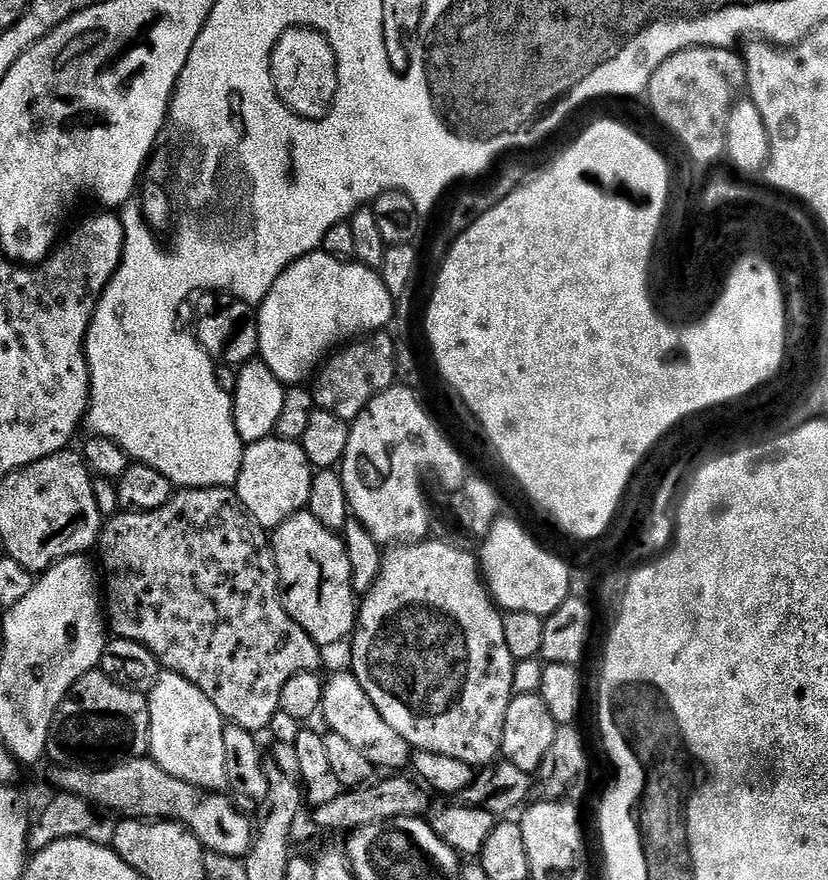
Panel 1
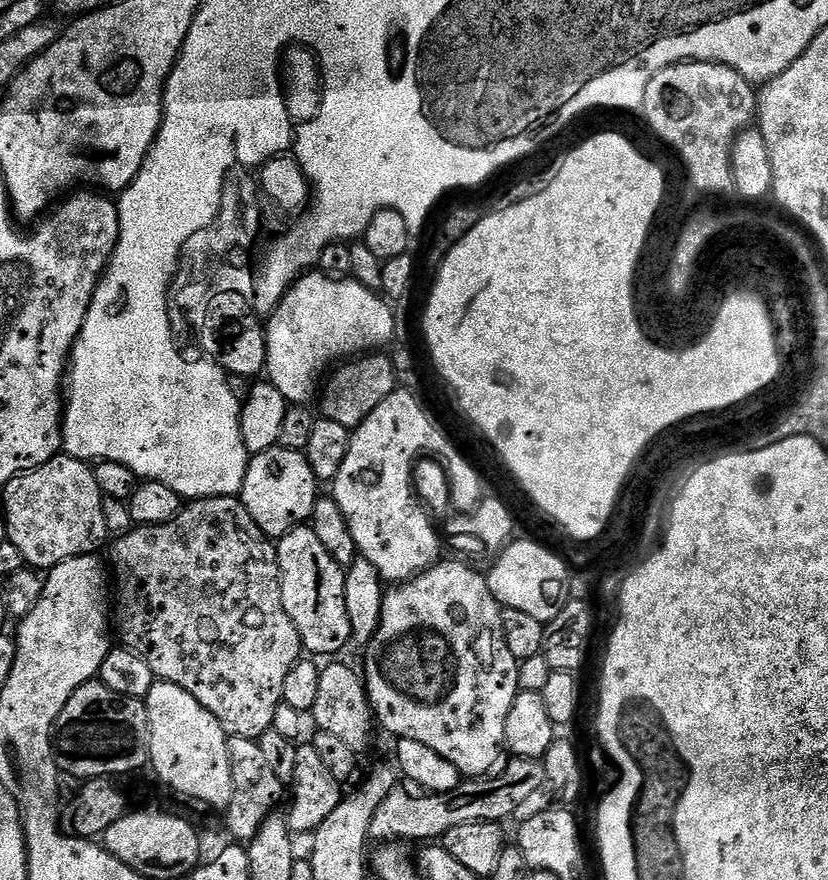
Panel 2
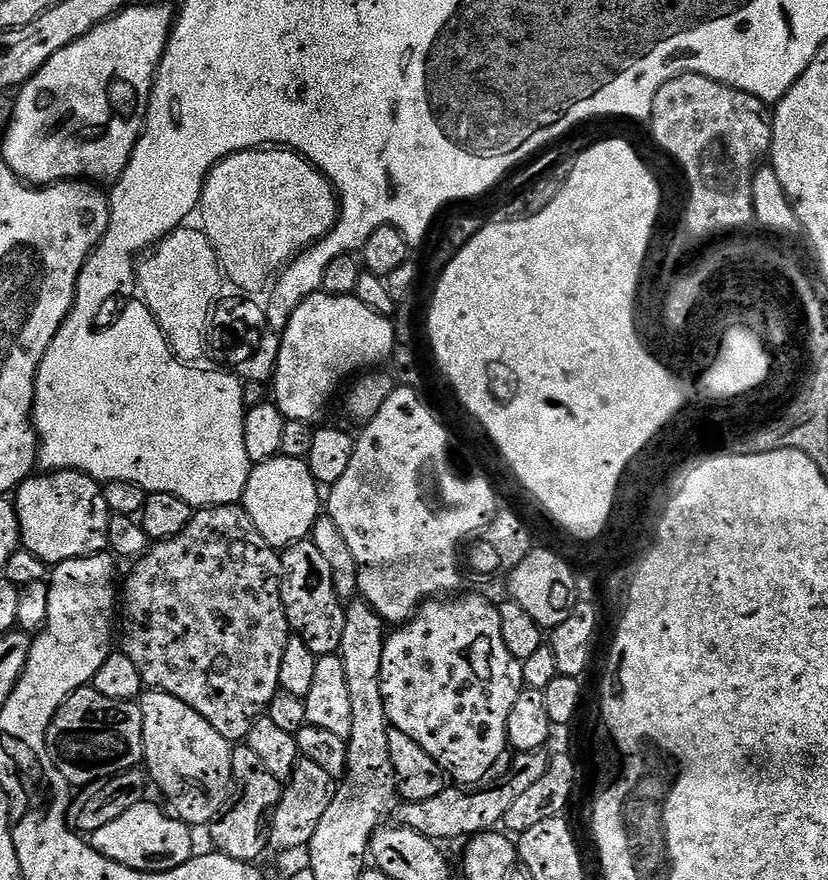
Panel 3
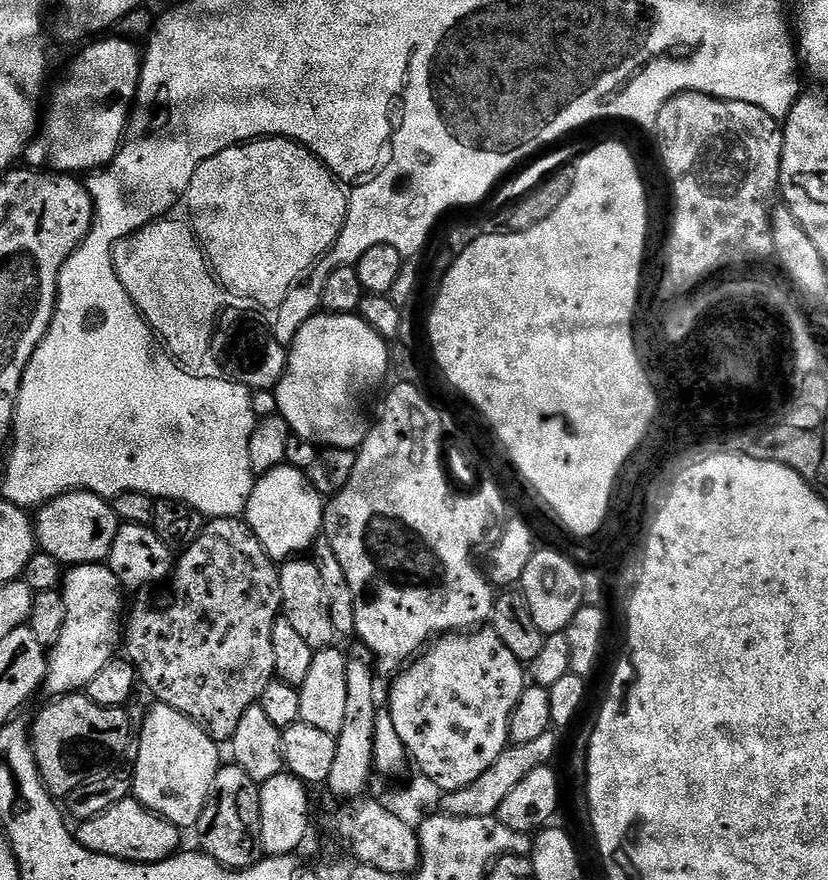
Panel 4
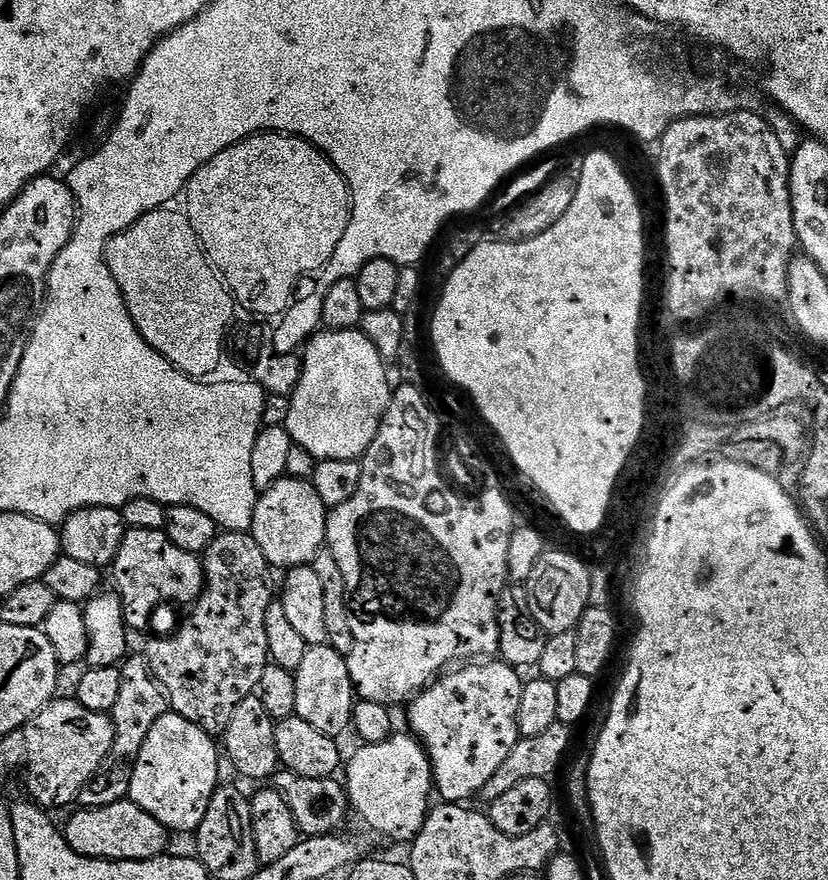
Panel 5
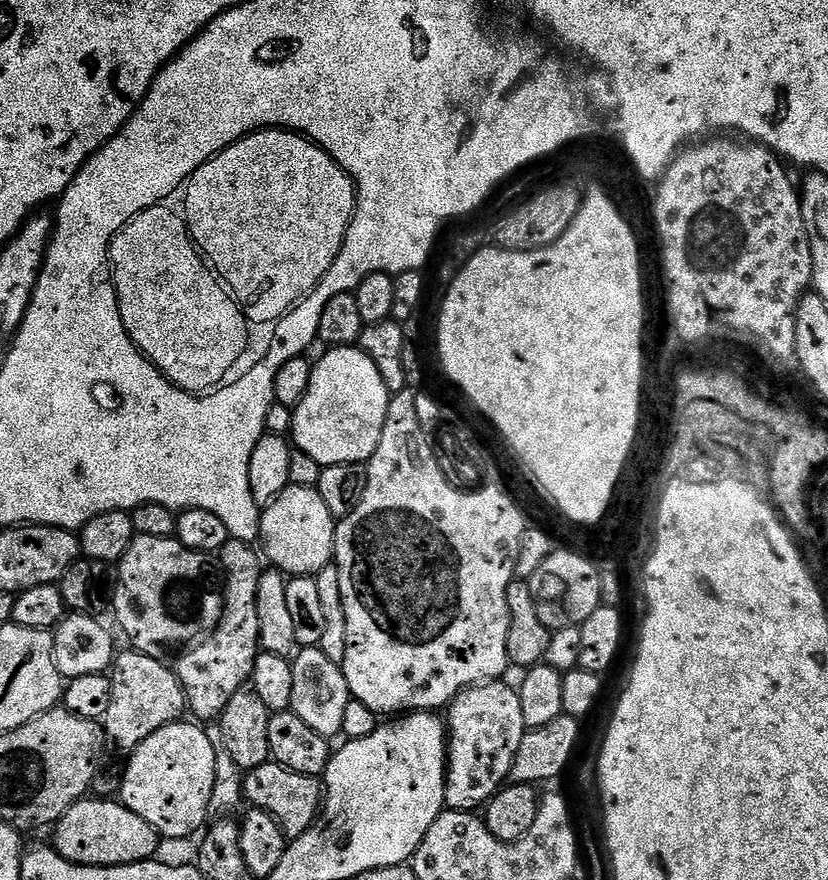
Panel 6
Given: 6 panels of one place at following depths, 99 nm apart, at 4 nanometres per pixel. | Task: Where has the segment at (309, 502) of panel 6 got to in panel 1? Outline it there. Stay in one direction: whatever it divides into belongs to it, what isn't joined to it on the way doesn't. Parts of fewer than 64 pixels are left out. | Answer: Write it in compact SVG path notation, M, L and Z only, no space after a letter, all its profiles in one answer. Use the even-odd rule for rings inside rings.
M275 438L259 440L245 447L234 491L256 525L265 530L275 530L296 512L307 509L313 475L312 463L297 441Z

